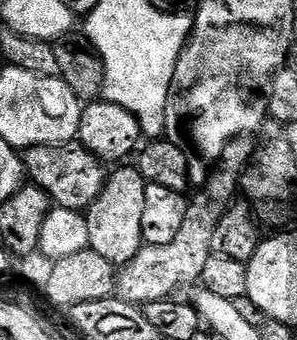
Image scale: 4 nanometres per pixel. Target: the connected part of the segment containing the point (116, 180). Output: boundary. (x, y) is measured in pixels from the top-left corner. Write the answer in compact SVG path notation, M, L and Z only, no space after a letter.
M119 165L109 171L101 192L85 211L90 237L89 249L100 252L104 260L125 264L135 252L142 249L144 243L140 228L140 212L144 210L144 192L147 185L140 176L137 165Z

